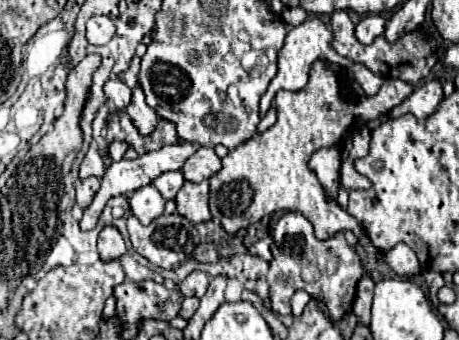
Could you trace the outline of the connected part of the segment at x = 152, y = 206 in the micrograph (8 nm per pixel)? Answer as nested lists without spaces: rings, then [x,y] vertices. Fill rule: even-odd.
[[[154,184],[144,186],[142,190],[136,190],[130,196],[130,210],[142,222],[142,226],[148,226],[152,220],[162,216],[164,206],[166,206],[166,200],[162,198],[162,194],[156,190]]]

